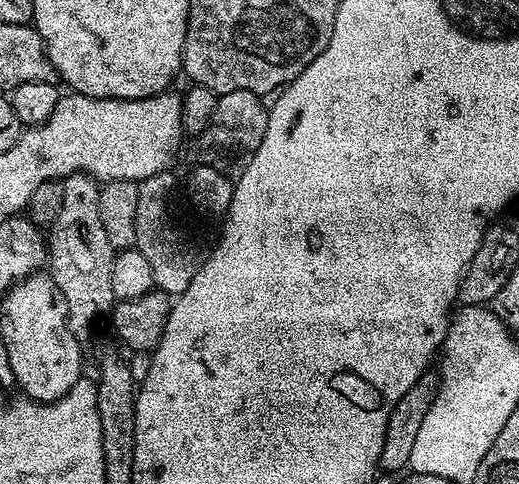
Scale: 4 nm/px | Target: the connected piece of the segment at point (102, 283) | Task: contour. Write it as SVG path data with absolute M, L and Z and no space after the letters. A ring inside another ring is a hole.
M72 173L63 178L62 211L58 219L50 226L47 234L48 260L52 282L62 291L68 308L68 326L77 339L92 329L92 324L100 316L111 310L116 296L110 283L114 250L110 239L106 239L106 227L102 227L100 210L101 186L96 178L87 173ZM52 233L52 234L51 234Z

